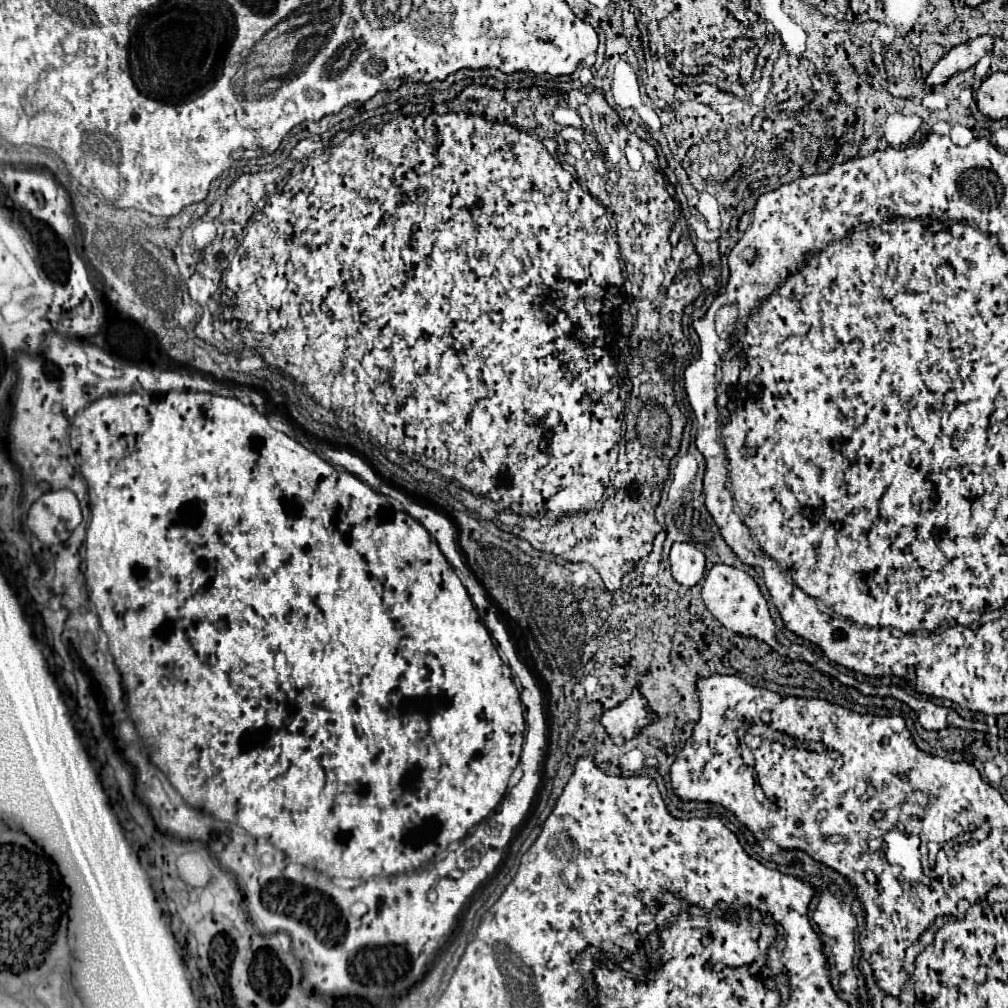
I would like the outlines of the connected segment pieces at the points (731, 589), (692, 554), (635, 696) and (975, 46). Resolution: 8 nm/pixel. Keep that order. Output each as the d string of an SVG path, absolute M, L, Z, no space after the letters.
M726 564L712 566L712 570L708 572L704 586L702 586L702 600L704 600L706 608L712 612L712 616L730 632L746 636L746 638L758 638L758 640L766 642L768 646L772 646L782 656L796 658L796 660L812 660L810 648L792 644L788 638L776 638L776 626L768 612L766 598L762 596L754 578L748 576L744 570L738 570L734 566L726 566Z
M674 544L670 550L672 576L682 586L694 586L704 574L704 554L692 544Z
M634 688L624 702L604 710L600 716L600 724L604 726L606 734L612 738L622 738L624 742L636 738L646 725L656 720L657 716L648 711L648 702L640 688Z
M980 36L974 38L970 42L964 42L960 46L954 46L928 74L926 84L934 86L934 84L946 84L954 74L964 72L968 68L972 68L982 56L986 56L992 50L992 36Z

